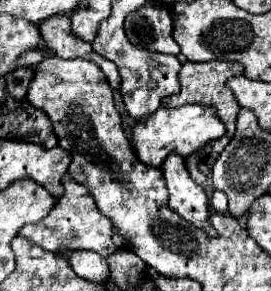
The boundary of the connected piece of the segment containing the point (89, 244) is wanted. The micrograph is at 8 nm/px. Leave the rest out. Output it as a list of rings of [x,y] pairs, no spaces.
[[[68,173],[64,177],[64,195],[58,199],[52,211],[42,221],[26,225],[18,235],[52,253],[56,253],[64,245],[72,249],[88,249],[102,257],[108,257],[116,251],[116,245],[112,243],[112,223],[108,223],[108,219],[100,213],[92,195],[88,195],[88,189],[76,183]]]

